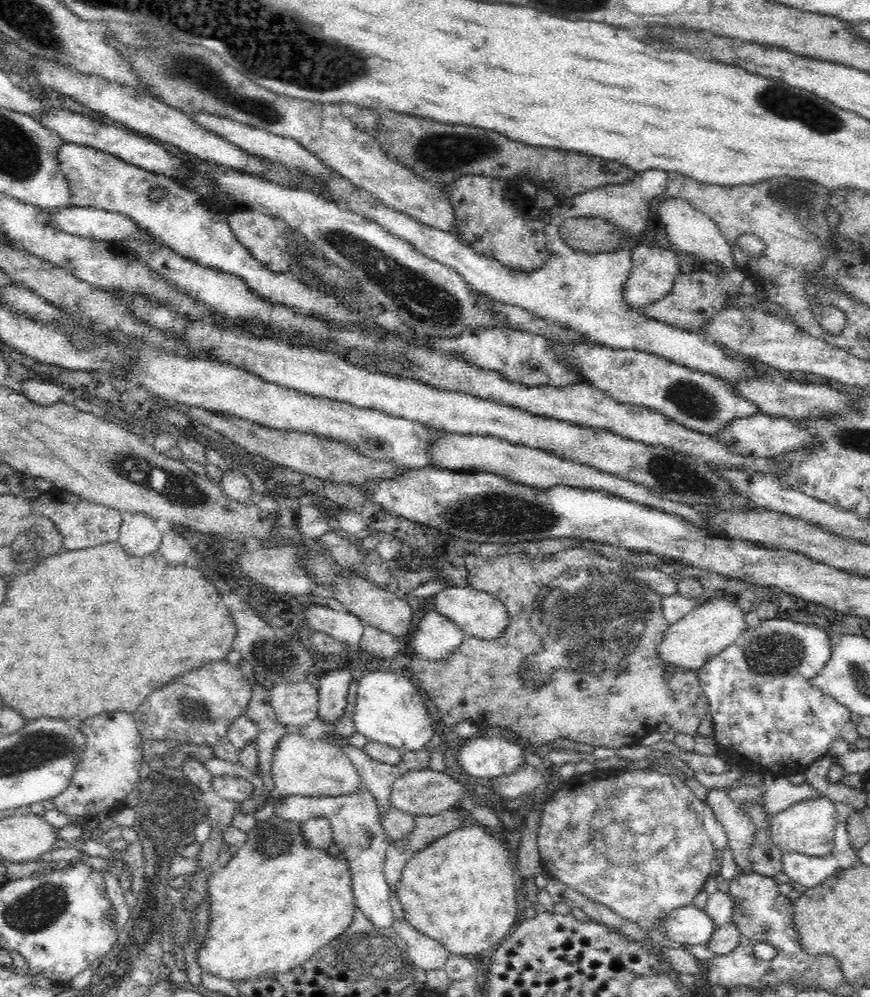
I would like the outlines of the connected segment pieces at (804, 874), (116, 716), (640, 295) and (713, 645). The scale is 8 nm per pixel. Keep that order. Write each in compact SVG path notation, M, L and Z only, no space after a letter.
M796 852L784 854L784 874L789 877L790 885L800 889L823 884L839 869L838 860L832 854L820 857Z
M108 712L82 722L82 732L88 736L87 747L80 757L68 789L59 794L53 804L57 810L71 816L97 814L114 808L135 790L142 764L142 736L132 714Z
M639 244L633 250L633 264L628 280L624 282L624 288L622 288L622 299L633 309L644 308L660 300L664 294L672 290L676 275L680 272L679 266L679 255L676 251L663 246Z
M711 599L701 602L684 618L669 625L664 638L658 646L658 660L663 668L686 669L696 671L710 662L712 658L724 652L748 628L745 613L732 601Z

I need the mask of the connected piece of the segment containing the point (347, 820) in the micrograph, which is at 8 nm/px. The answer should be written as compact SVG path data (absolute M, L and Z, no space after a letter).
M366 786L360 787L356 794L337 797L305 797L288 795L281 798L272 816L281 816L294 822L303 823L314 816L331 818L334 833L333 843L343 851L342 856L348 859L352 871L352 889L358 909L375 928L393 928L394 912L390 906L390 888L384 875L386 850L389 846L387 834L378 816L376 801Z

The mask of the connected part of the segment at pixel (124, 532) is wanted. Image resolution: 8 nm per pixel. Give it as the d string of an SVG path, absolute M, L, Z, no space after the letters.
M122 513L122 527L117 541L132 556L148 556L159 550L164 526L153 516L142 513Z

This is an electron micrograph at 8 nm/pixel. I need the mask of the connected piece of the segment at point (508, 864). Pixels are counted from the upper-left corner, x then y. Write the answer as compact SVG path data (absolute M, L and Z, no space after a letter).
M468 823L410 855L400 878L398 898L405 920L418 932L437 940L452 955L481 954L486 957L522 919L516 903L519 883L516 866L509 858L504 842L482 824Z

